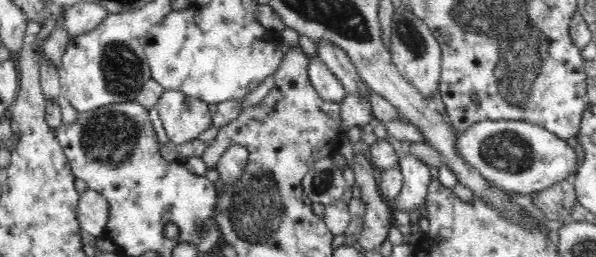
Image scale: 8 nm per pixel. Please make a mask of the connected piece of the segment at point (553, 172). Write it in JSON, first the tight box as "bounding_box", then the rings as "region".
{"bounding_box":[456,121,576,193],"region":[[[526,121],[475,122],[459,132],[456,147],[470,167],[507,192],[539,193],[553,184],[573,179],[576,170],[576,153],[565,140]]]}

